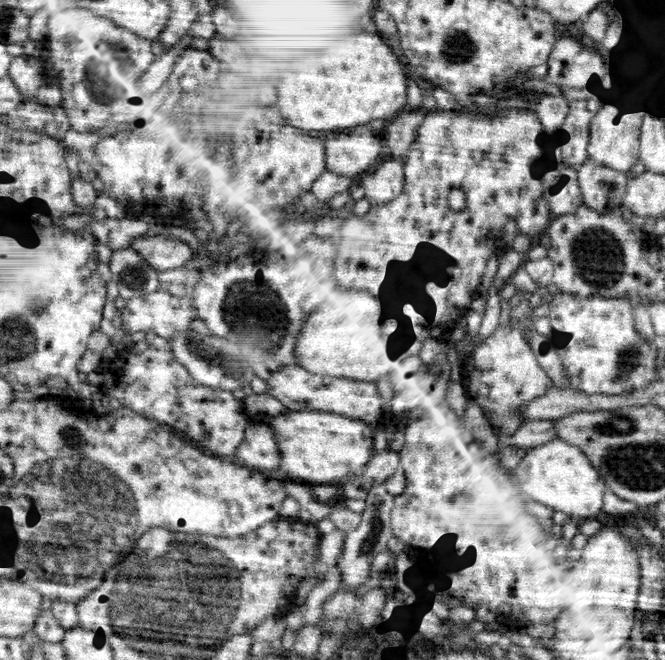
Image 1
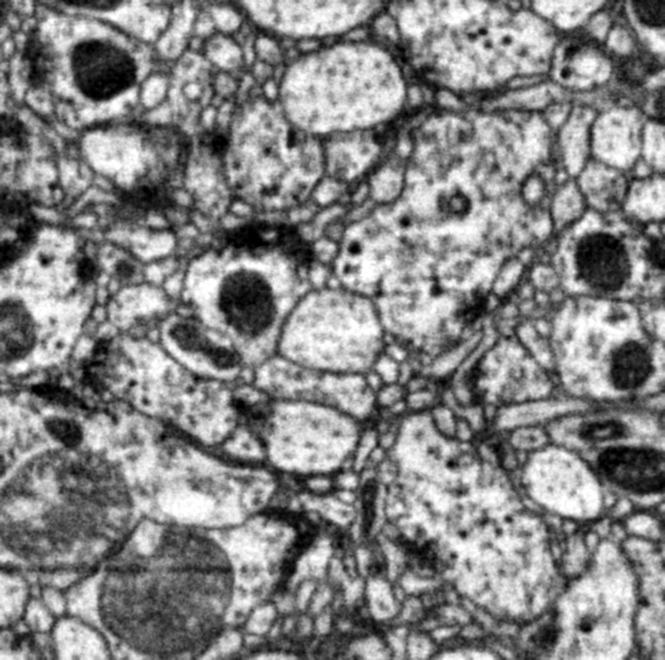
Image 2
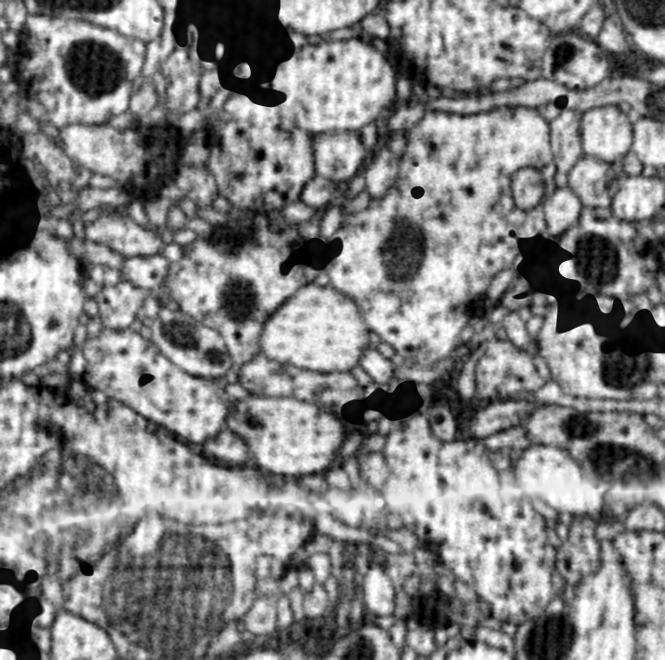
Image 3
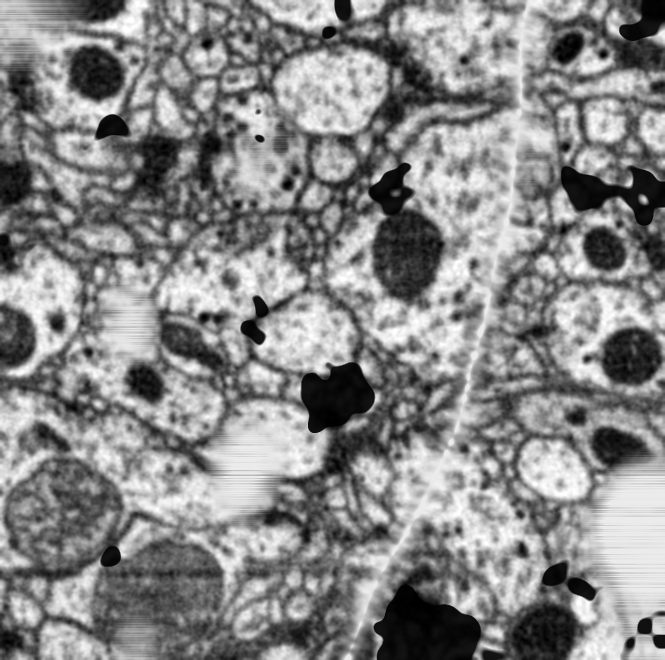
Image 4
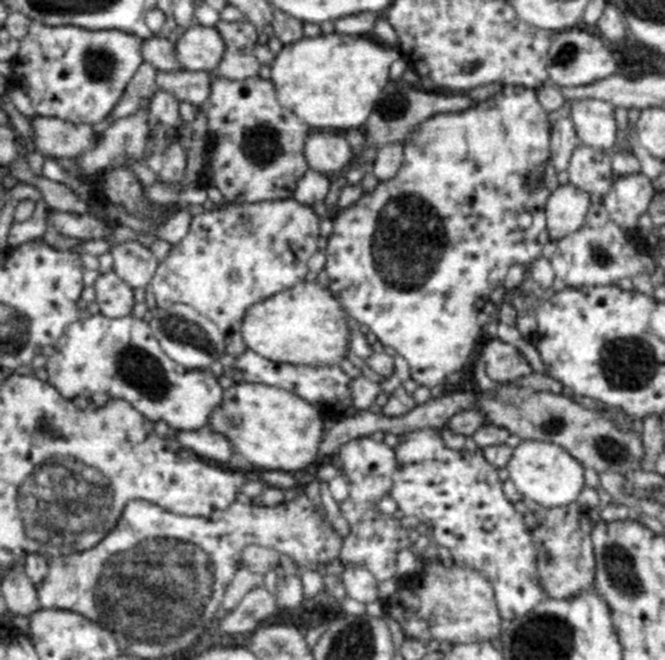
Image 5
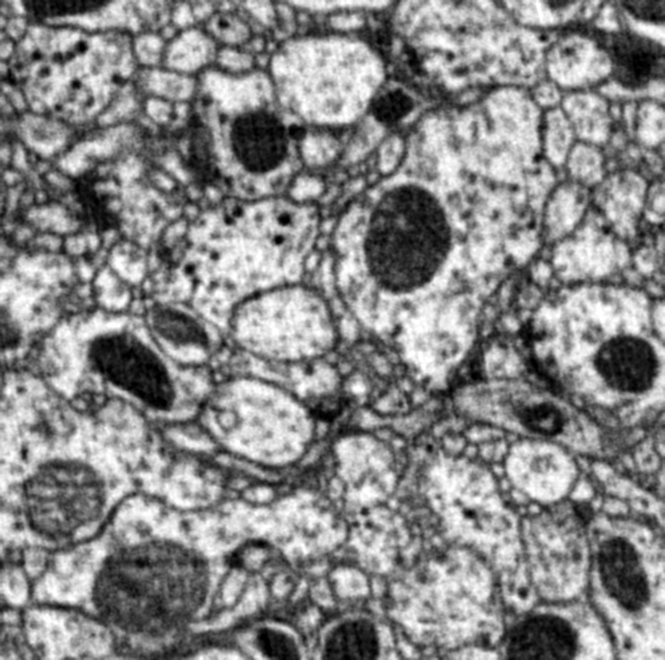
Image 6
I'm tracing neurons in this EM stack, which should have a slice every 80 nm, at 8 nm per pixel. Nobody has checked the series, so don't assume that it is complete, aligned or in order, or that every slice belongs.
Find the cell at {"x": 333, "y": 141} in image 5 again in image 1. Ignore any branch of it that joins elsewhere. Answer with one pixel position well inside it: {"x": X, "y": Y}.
{"x": 351, "y": 153}

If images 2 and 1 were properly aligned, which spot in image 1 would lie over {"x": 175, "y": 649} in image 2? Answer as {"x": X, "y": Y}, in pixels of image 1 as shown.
{"x": 180, "y": 655}

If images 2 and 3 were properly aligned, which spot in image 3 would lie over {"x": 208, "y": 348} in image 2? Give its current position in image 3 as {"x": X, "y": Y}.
{"x": 203, "y": 349}

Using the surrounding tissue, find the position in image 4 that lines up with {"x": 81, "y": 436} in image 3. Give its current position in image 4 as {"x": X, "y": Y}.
{"x": 84, "y": 442}

